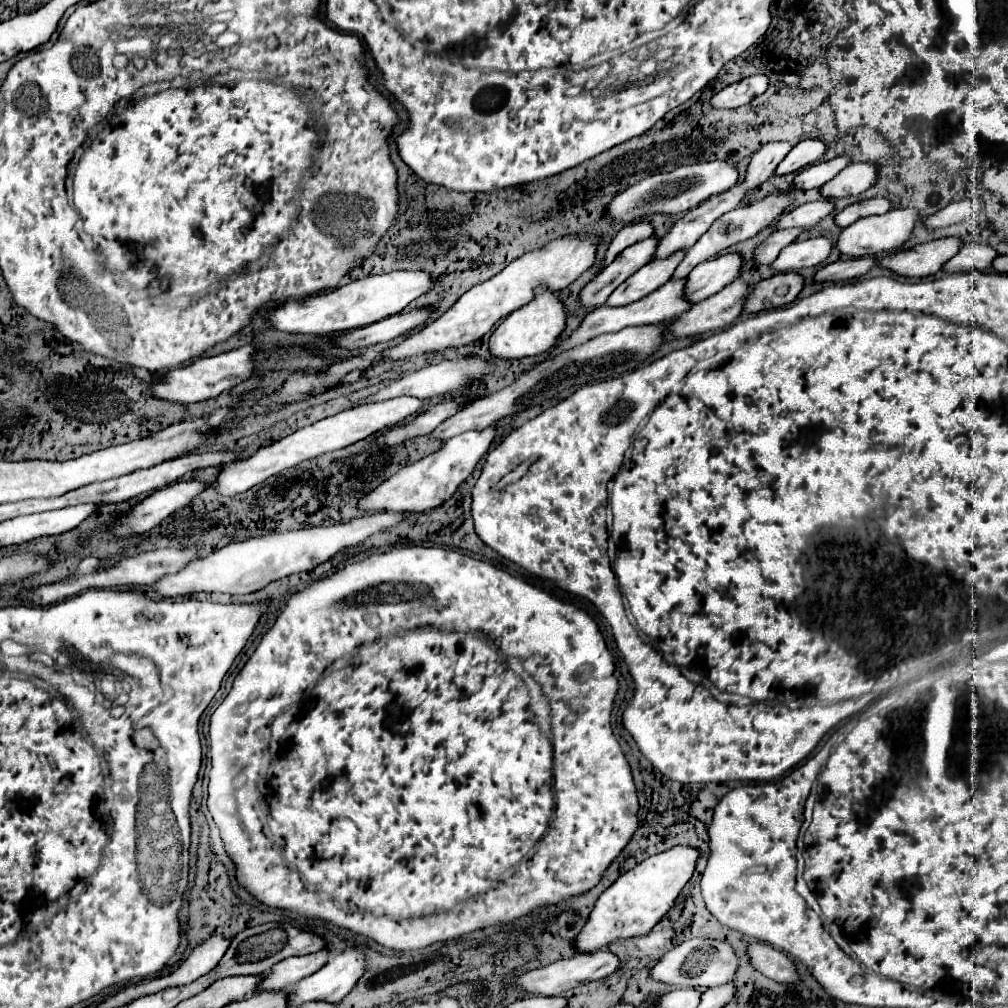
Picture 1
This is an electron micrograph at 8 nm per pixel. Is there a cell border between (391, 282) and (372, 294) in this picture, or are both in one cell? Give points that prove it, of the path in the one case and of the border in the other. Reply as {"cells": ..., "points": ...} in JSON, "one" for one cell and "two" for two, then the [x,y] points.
{"cells":"one","points":[[382,292]]}

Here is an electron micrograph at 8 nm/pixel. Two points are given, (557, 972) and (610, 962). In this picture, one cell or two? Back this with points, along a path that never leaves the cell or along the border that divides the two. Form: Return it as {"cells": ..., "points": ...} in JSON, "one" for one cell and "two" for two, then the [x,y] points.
{"cells":"one","points":[[597,962]]}

